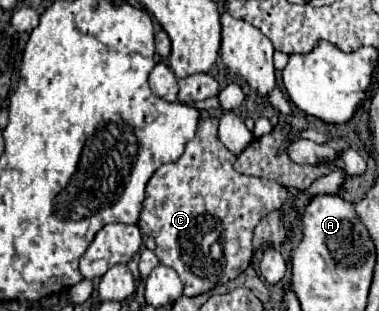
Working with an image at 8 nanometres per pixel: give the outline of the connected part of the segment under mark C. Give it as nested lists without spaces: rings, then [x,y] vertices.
[[[201,117],[195,139],[187,143],[185,153],[175,163],[167,163],[153,173],[147,187],[145,207],[141,211],[139,227],[143,233],[151,235],[157,241],[155,255],[163,265],[169,265],[177,271],[183,281],[185,295],[201,295],[213,287],[235,279],[251,263],[251,239],[257,223],[271,211],[285,207],[291,199],[291,193],[275,181],[247,177],[233,169],[235,155],[219,141],[217,137],[219,121],[215,117]]]

